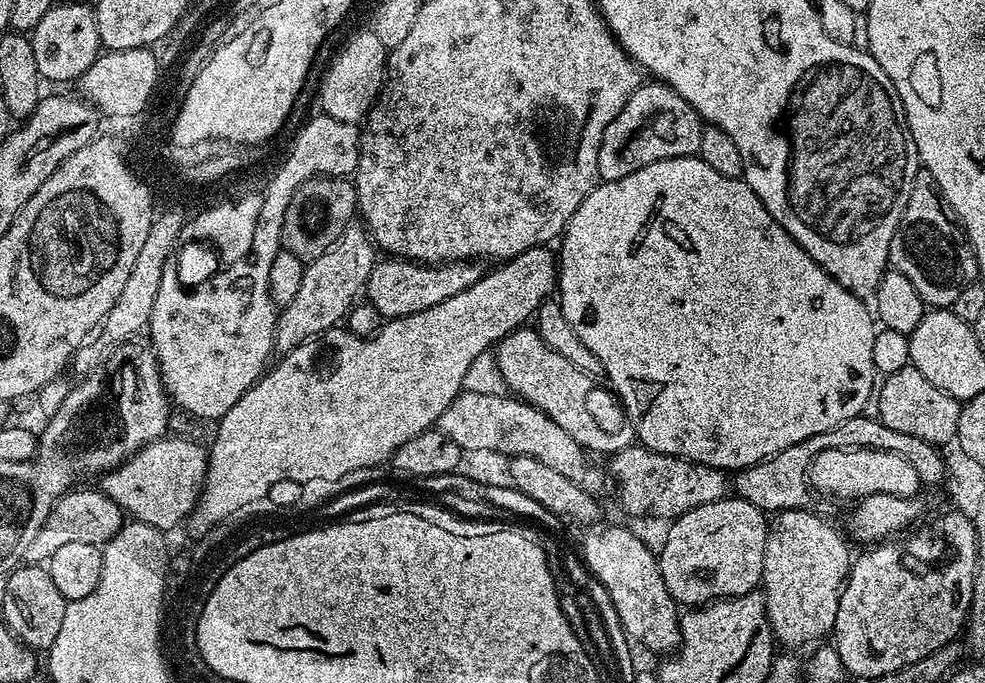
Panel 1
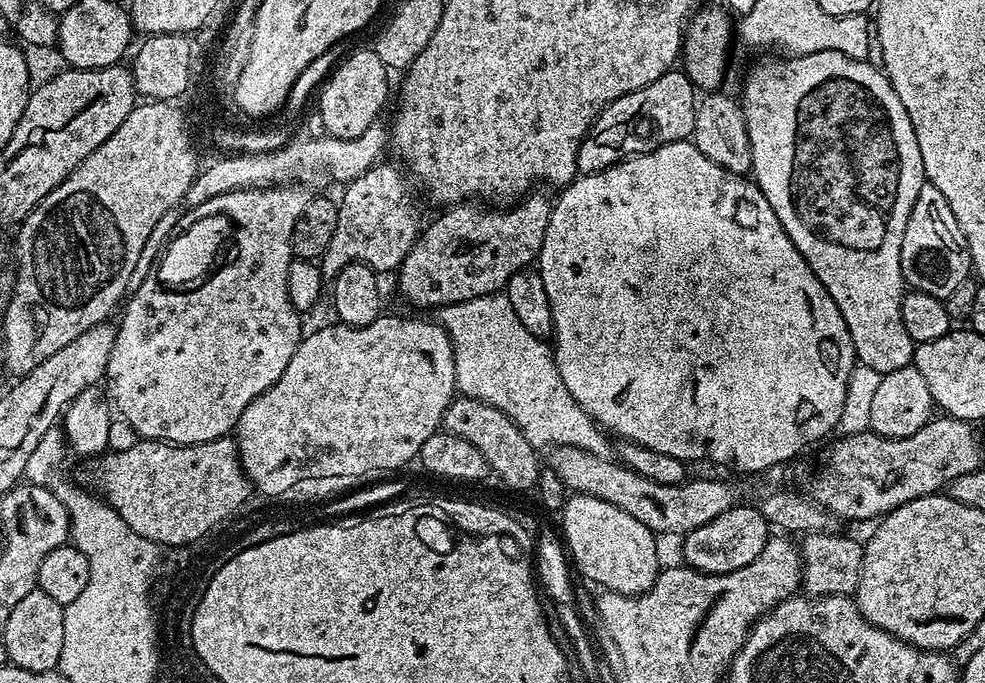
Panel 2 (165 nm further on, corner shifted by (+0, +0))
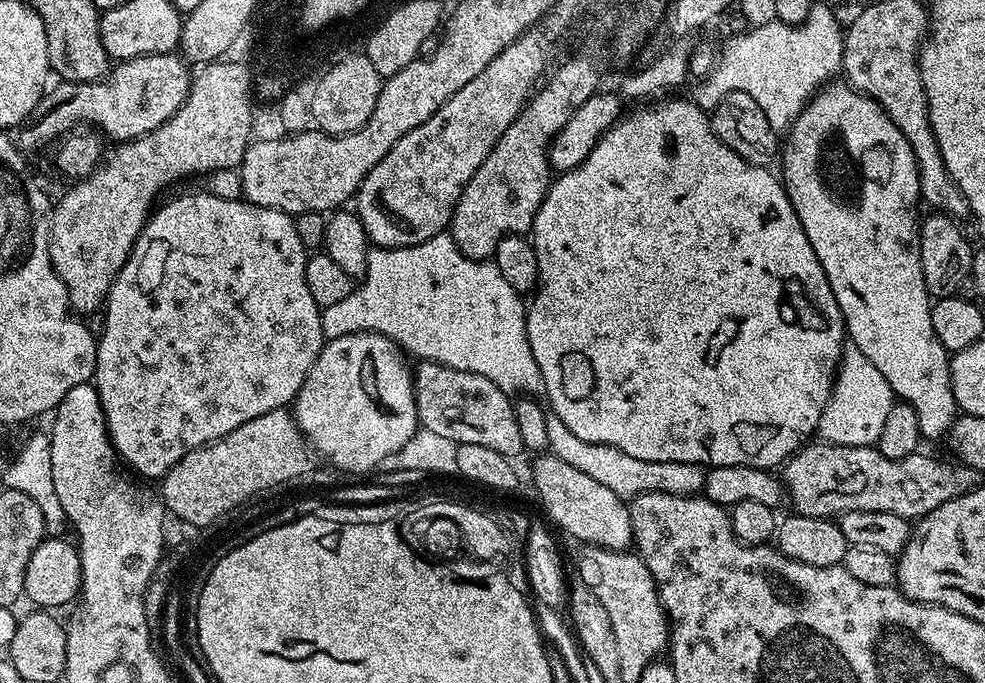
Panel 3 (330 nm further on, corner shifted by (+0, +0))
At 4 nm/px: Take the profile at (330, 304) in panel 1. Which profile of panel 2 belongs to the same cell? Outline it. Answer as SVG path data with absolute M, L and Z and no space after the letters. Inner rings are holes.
M384 163L373 164L366 174L343 185L344 193L338 196L338 226L334 226L334 238L319 261L325 278L337 276L350 263L368 264L377 274L395 273L420 235L422 219L408 189L409 177L395 163Z

